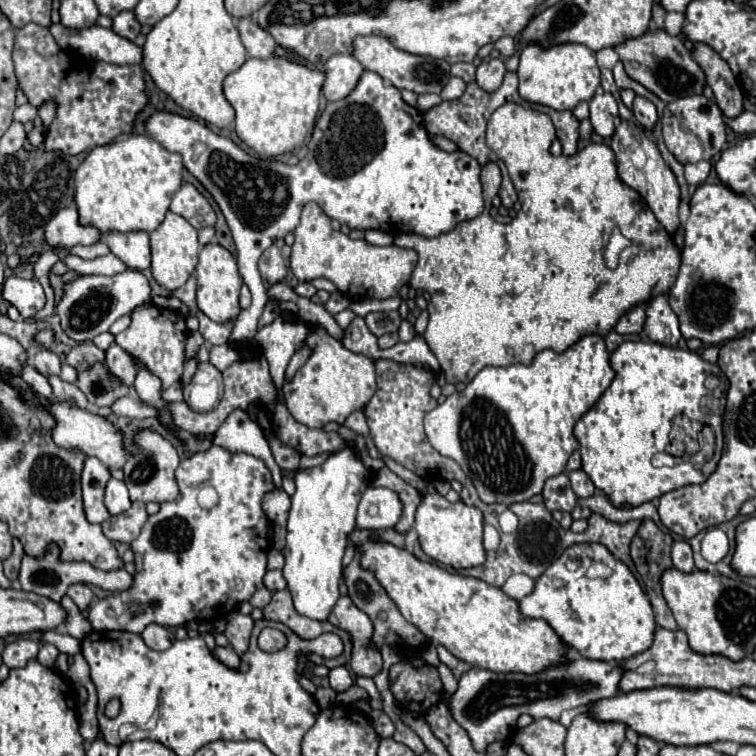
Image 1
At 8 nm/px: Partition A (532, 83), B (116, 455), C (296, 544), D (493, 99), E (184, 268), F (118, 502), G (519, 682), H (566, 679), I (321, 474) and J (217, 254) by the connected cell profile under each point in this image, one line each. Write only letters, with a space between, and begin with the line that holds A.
A
B
C I
D
E
F
G H
J

